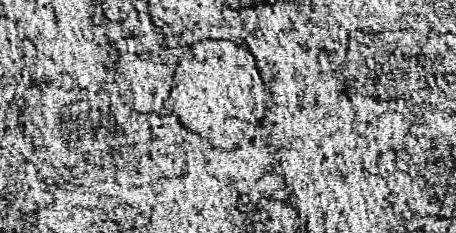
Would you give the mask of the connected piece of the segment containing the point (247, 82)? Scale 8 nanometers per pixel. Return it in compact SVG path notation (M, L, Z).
M210 38L184 50L174 68L174 86L170 94L176 118L216 148L250 144L260 128L264 112L272 108L272 98L260 84L252 56L240 46Z

